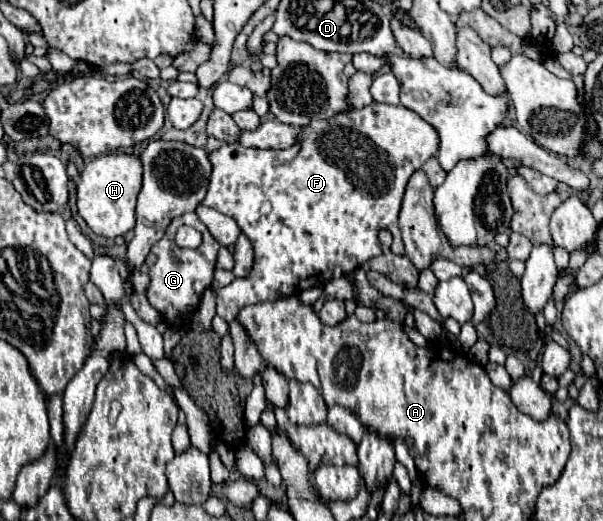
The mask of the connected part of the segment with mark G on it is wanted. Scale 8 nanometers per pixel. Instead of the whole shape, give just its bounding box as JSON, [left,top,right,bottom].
[146,212,220,328]

